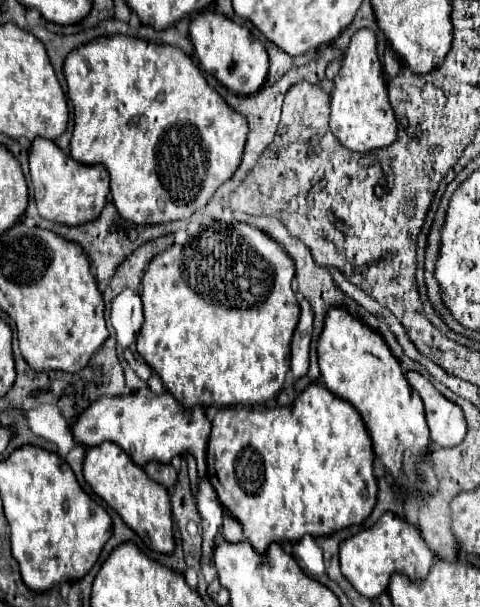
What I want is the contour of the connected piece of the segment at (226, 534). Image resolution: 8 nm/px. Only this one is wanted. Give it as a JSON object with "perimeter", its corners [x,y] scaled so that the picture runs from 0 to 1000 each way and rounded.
{"perimeter":[[[467,840],[467,863],[463,863],[463,880],[458,883],[467,890],[475,890],[475,893],[504,893],[504,890],[513,890],[500,860],[475,840]]]}

